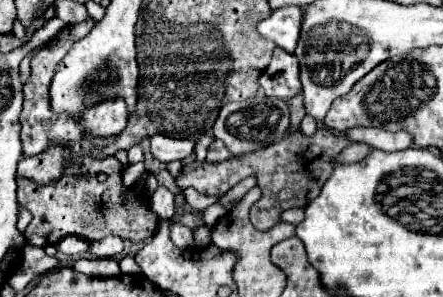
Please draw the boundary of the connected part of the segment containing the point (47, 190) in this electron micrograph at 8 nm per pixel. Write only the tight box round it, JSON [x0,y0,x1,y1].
[17,141,157,247]

